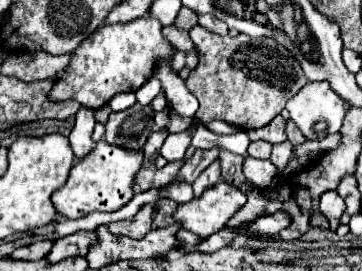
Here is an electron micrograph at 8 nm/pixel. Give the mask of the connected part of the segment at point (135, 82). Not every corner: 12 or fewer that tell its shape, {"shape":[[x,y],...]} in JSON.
{"shape":[[153,16],[99,28],[51,100],[97,110],[139,90],[173,46]]}

